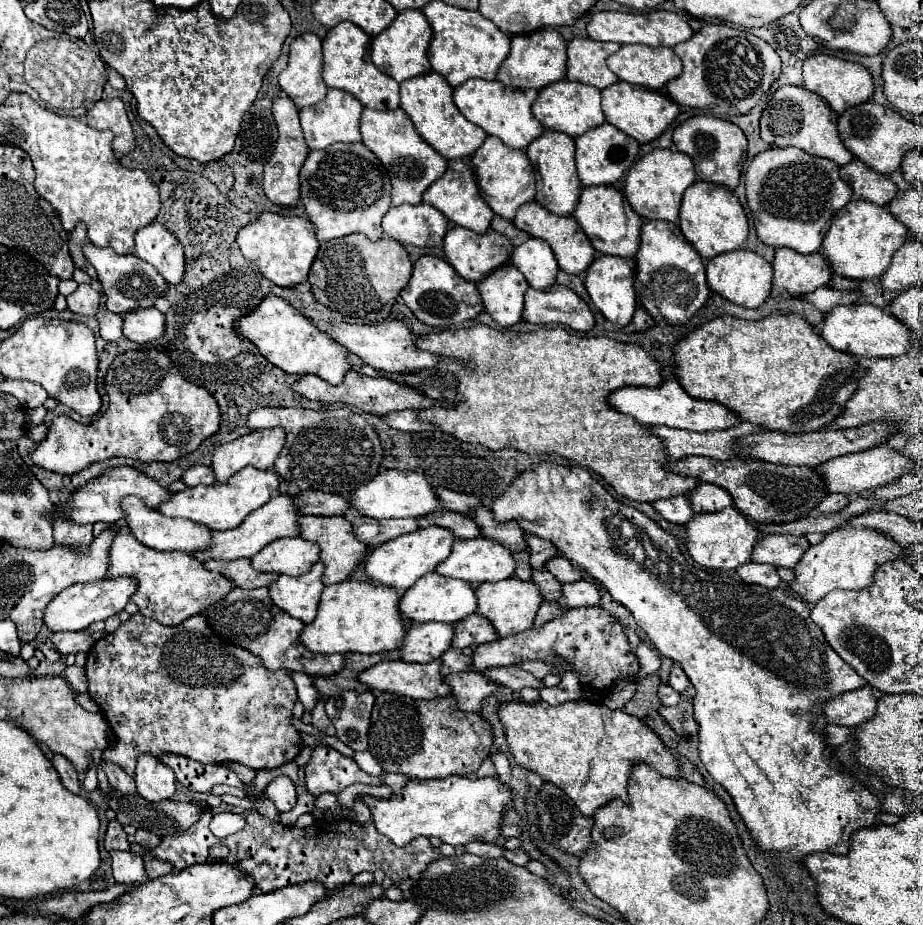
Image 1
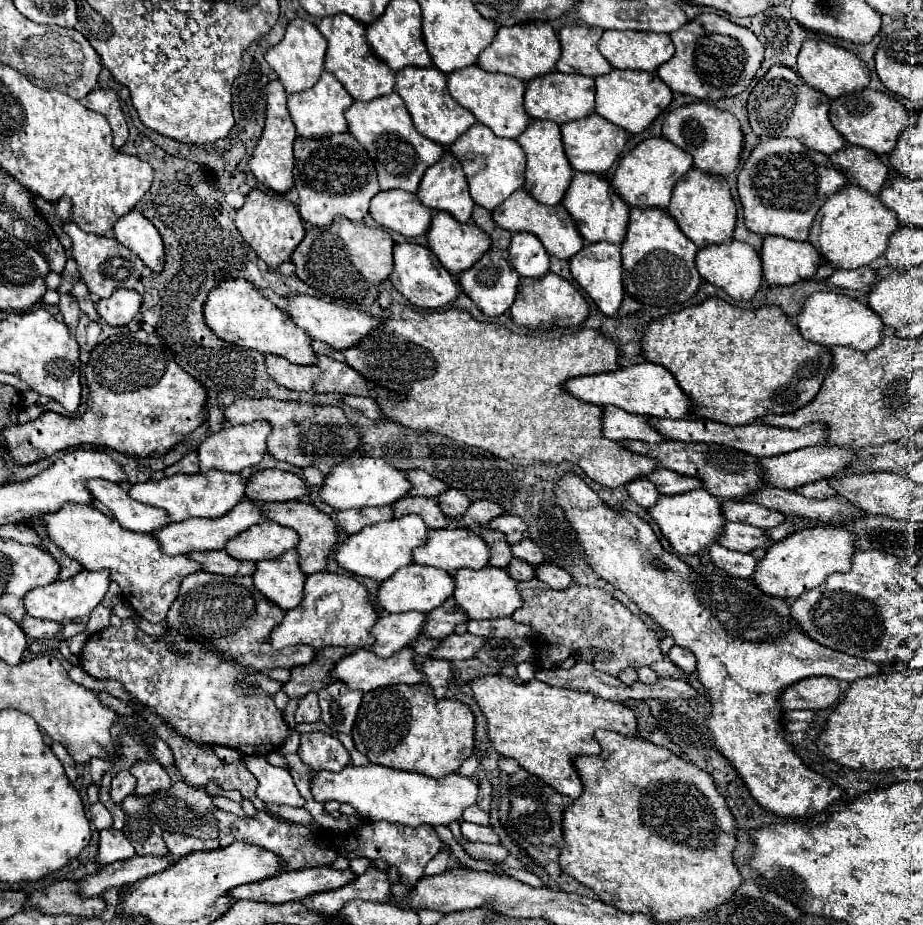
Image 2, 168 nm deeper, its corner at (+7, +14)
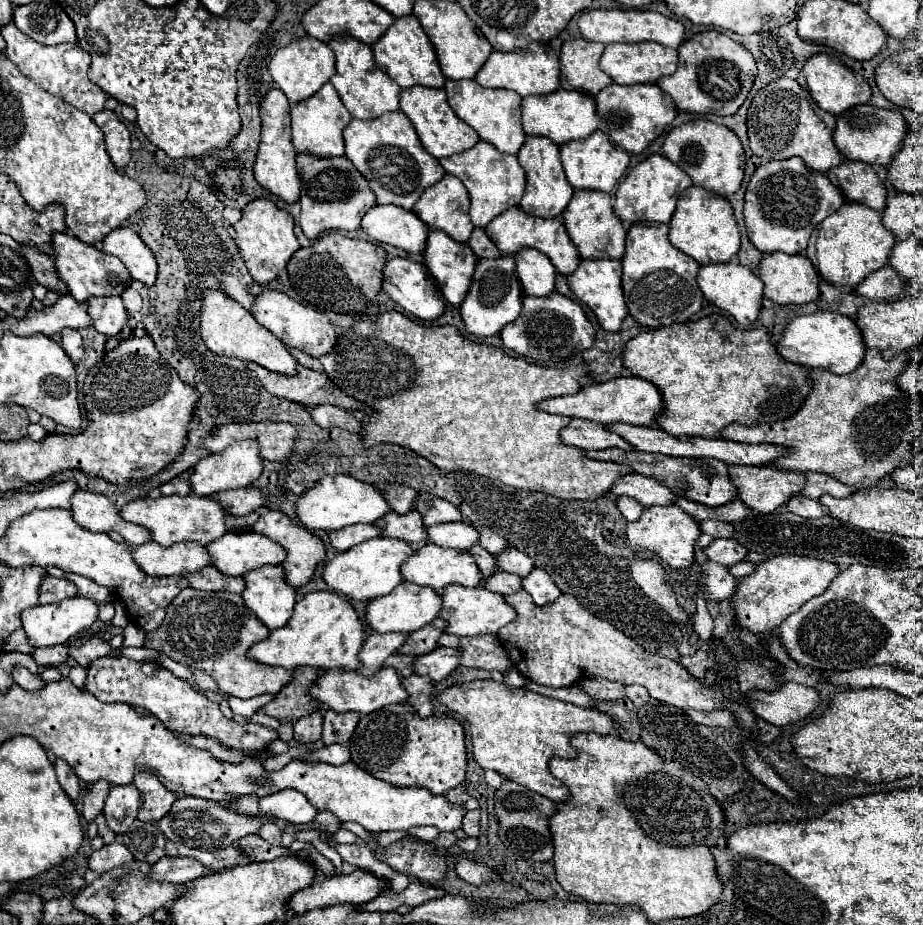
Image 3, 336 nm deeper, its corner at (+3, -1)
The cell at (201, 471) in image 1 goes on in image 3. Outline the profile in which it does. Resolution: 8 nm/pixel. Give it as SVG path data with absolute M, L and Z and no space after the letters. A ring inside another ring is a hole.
M184 472L184 474L180 474L178 478L174 478L174 480L166 482L166 484L162 484L162 486L160 486L160 492L166 494L166 496L170 496L170 494L180 494L180 496L190 494L192 488L190 488L190 480L188 480L188 476L190 476L190 474Z

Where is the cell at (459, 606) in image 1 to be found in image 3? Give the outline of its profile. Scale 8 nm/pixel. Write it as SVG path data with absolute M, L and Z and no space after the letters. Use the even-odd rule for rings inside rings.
M402 582L394 592L382 598L374 598L366 606L366 620L372 630L376 632L416 632L418 628L430 624L432 620L438 618L438 612L442 610L442 596L438 596L432 588L422 588L412 582Z

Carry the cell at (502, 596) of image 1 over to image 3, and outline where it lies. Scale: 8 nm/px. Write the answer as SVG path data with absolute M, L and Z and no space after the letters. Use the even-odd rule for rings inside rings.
M452 584L444 590L442 600L444 600L444 604L442 604L440 618L444 618L448 622L446 632L456 634L456 636L478 636L478 634L496 636L502 626L506 626L508 622L512 622L516 618L514 608L510 608L510 604L506 604L504 596L490 592L484 586L462 588L460 584Z

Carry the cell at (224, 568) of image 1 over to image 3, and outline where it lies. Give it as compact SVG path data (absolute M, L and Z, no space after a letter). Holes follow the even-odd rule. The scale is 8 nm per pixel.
M206 566L202 568L198 574L186 574L186 578L190 580L190 586L196 590L228 590L228 592L236 592L240 594L246 588L244 578L232 578L232 576L224 576L222 572L218 572L218 568L214 566Z

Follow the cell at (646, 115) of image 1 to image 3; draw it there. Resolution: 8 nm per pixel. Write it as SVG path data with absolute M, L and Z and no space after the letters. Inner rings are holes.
M610 84L596 94L598 106L598 128L606 132L618 146L626 148L630 154L640 154L652 140L656 140L666 126L676 118L676 106L666 92L656 84L638 84L638 86L618 86Z

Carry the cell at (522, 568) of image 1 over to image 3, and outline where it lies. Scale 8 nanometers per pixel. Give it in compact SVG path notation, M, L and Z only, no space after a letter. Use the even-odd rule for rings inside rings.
M480 544L472 546L472 548L470 548L470 554L474 556L474 560L476 560L476 564L478 564L478 568L480 568L480 572L482 572L484 578L490 578L494 572L498 572L496 556L490 554L490 552L486 552Z

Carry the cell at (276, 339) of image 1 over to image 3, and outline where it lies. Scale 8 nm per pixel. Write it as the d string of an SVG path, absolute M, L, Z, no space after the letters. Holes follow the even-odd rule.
M222 290L204 292L204 304L200 312L200 336L208 350L212 350L218 356L250 360L272 372L288 376L294 376L298 368L298 362L288 352L286 344L282 344L282 340L278 340L268 328L262 328L262 324L258 324L258 320L254 320L254 316L250 314L250 310L240 306L234 298L230 298Z

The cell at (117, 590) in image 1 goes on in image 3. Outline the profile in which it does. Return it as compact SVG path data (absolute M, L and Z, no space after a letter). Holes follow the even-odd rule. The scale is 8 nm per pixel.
M74 596L66 598L58 604L38 604L32 608L26 608L22 612L22 626L26 630L28 642L36 648L40 646L54 646L54 644L66 644L72 636L88 630L98 620L98 604L86 596Z

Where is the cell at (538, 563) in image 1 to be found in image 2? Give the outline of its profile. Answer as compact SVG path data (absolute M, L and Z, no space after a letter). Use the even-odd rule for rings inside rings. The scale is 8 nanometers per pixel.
M500 515L500 517L492 519L492 521L488 523L488 527L494 529L494 531L504 533L508 543L518 543L518 541L522 541L524 537L528 537L528 533L526 533L526 523L524 523L520 517L514 517L514 515Z

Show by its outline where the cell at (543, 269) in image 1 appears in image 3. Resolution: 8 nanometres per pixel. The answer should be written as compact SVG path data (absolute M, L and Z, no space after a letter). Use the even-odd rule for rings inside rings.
M522 248L516 252L516 272L522 282L522 290L528 296L546 296L554 290L556 268L534 248Z

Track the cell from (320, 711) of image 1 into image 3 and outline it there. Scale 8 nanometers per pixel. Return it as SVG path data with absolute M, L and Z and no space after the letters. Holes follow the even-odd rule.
M314 712L294 722L294 740L316 742L322 738L322 714Z

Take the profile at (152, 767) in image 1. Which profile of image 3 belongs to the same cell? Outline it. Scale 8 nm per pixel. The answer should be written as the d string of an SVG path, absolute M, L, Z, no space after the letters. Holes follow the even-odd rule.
M138 772L134 776L134 786L142 794L142 806L138 812L138 820L142 822L158 822L176 802L176 794L162 786L156 776L150 776L150 772Z

